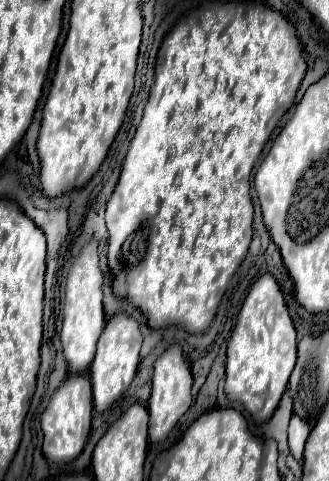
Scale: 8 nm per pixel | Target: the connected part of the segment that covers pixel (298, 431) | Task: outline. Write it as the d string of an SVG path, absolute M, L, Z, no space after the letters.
M294 414L290 418L290 426L288 426L288 446L292 456L302 462L302 450L304 450L304 442L310 434L310 426L306 420L302 420L298 414Z

